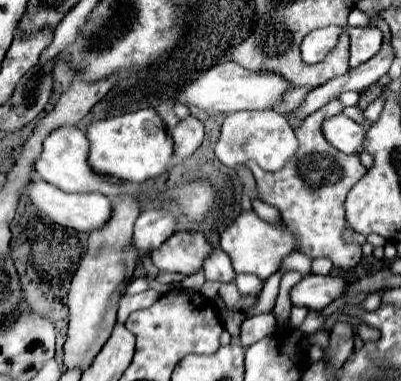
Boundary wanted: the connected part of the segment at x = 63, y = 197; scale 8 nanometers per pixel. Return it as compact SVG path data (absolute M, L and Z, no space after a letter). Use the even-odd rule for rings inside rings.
M33 178L31 186L25 190L25 194L29 196L31 204L37 206L49 220L53 220L59 226L65 228L73 228L77 232L91 232L97 230L101 226L105 226L105 222L109 222L109 214L111 214L111 200L99 192L83 192L83 194L67 194L63 190L59 190L53 184L47 184L41 178Z

